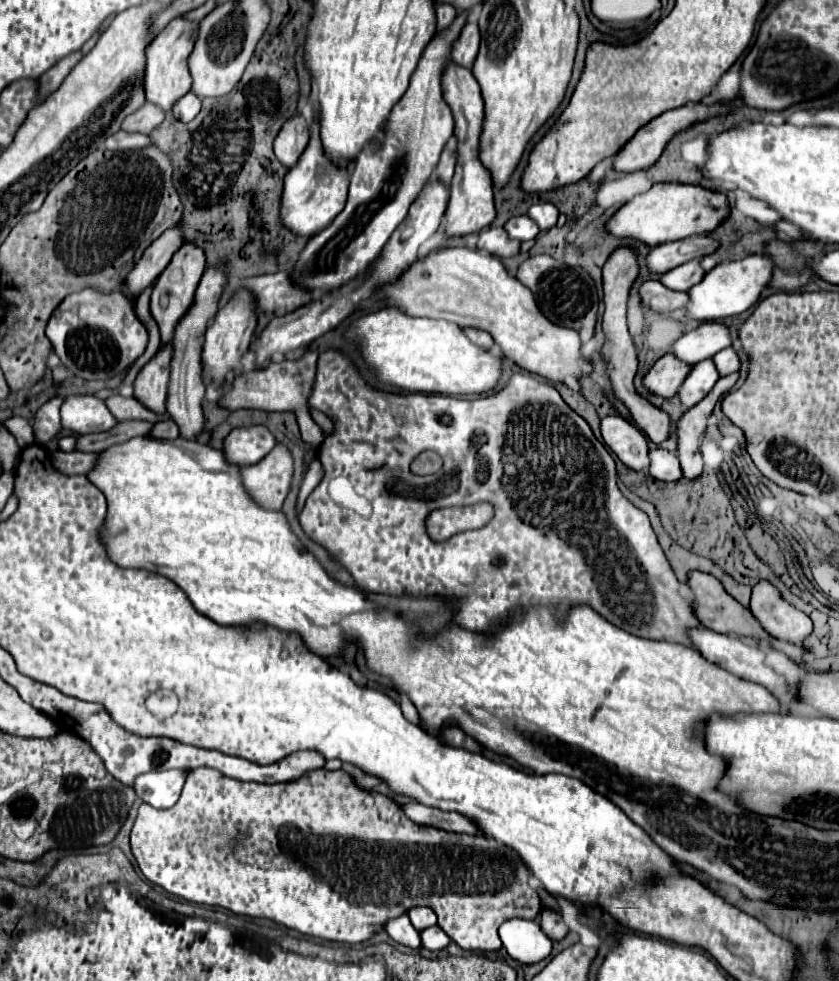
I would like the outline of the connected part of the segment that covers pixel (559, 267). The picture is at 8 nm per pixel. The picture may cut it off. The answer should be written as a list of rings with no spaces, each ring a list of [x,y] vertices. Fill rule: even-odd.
[[[535,255],[535,257],[529,257],[527,261],[523,261],[519,265],[517,279],[525,287],[531,289],[531,293],[537,299],[537,305],[541,307],[541,311],[547,315],[547,319],[551,323],[579,331],[581,343],[587,343],[593,337],[595,323],[597,323],[599,299],[597,299],[595,283],[585,269],[565,267],[561,261],[557,261],[549,255]]]

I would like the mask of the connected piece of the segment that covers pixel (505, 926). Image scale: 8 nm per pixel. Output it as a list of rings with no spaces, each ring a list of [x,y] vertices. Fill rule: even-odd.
[[[505,919],[499,927],[499,937],[507,953],[519,963],[537,963],[551,953],[551,939],[535,919]]]

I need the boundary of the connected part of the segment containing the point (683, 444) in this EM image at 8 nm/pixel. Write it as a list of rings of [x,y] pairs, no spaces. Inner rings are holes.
[[[731,373],[727,377],[721,377],[715,387],[689,411],[685,411],[679,419],[677,419],[677,459],[681,463],[681,471],[687,479],[695,479],[699,477],[701,469],[703,469],[703,459],[699,453],[699,445],[697,439],[703,435],[705,431],[705,421],[711,415],[715,403],[719,401],[719,397],[723,397],[737,381],[737,373]]]

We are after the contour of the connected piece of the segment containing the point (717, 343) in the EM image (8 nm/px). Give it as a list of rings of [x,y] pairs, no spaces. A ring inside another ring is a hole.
[[[701,323],[693,331],[681,335],[673,347],[671,355],[675,355],[679,361],[685,361],[689,365],[695,365],[703,359],[713,357],[717,351],[731,345],[727,327],[719,323]]]

